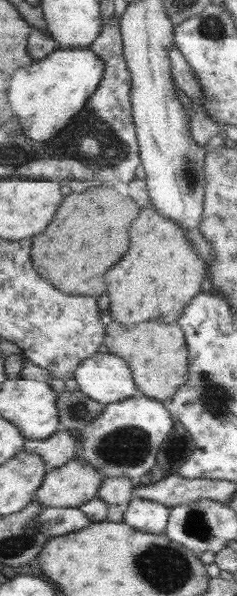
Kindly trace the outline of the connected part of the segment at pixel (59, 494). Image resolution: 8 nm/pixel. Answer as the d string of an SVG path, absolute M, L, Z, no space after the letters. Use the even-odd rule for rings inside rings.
M77 455L68 464L48 471L35 499L47 507L80 507L97 497L104 478Z

